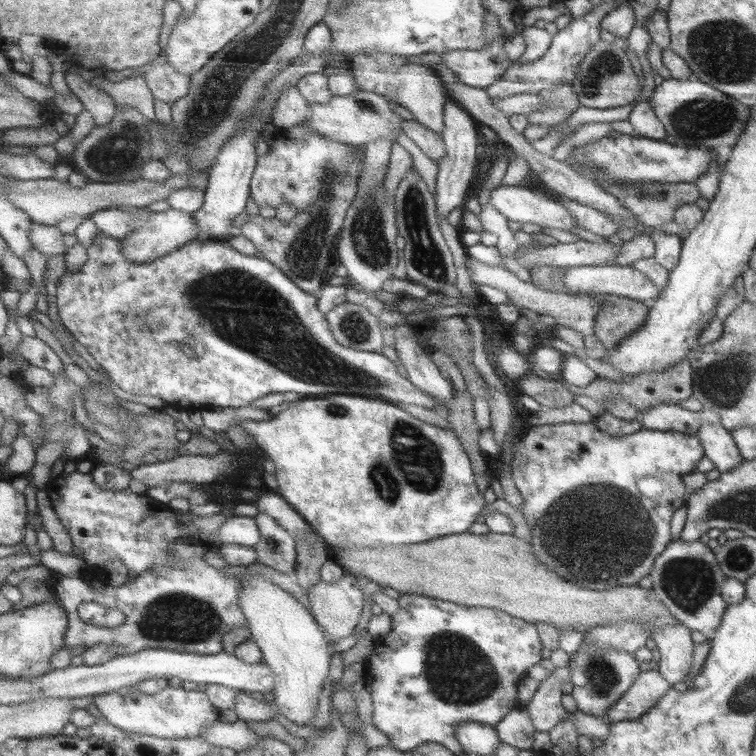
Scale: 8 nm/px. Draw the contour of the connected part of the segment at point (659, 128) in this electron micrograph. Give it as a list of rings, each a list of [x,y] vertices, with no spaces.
[[[639,97],[637,99],[637,102],[629,112],[627,121],[629,121],[633,130],[639,134],[639,137],[655,140],[663,140],[665,138],[664,126],[659,122],[653,110],[651,110],[649,98]]]

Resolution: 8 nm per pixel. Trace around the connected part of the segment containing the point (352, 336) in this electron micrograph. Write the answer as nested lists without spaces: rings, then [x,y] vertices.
[[[345,302],[326,314],[340,344],[366,352],[381,353],[386,347],[384,330],[365,306]]]

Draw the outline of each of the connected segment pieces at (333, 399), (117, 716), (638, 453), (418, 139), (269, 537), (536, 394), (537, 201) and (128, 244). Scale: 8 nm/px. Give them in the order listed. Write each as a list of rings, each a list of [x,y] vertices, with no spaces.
[[[335,394],[335,396],[329,396],[329,398],[301,400],[301,402],[297,402],[288,409],[281,411],[278,415],[271,417],[270,420],[239,419],[234,424],[243,426],[247,432],[257,438],[263,453],[271,458],[275,464],[275,473],[280,488],[278,494],[281,494],[297,509],[297,512],[300,512],[307,519],[307,522],[328,542],[331,548],[409,545],[432,541],[442,536],[469,532],[471,524],[482,519],[481,512],[488,505],[485,502],[485,496],[477,488],[472,457],[469,456],[457,433],[454,430],[451,431],[451,429],[425,422],[415,415],[409,414],[405,409],[399,408],[395,404],[389,404],[389,402],[371,400],[371,398],[363,398],[363,396],[349,396],[349,394],[339,396],[339,394]]]
[[[135,685],[126,686],[117,692],[96,695],[95,706],[103,717],[126,733],[156,738],[181,739],[197,738],[207,726],[221,720],[220,710],[209,700],[205,692],[185,688],[165,688],[158,694],[144,694]]]
[[[591,422],[538,424],[537,426],[526,427],[523,433],[516,436],[513,451],[512,478],[524,500],[522,513],[532,531],[531,544],[533,544],[533,552],[535,552],[537,560],[541,560],[541,564],[545,564],[549,570],[557,572],[557,576],[561,576],[563,580],[569,580],[571,584],[577,584],[577,586],[587,588],[587,590],[607,590],[607,588],[615,588],[615,586],[637,585],[643,576],[649,575],[653,560],[672,541],[669,535],[671,514],[686,503],[687,494],[685,484],[683,484],[683,475],[695,472],[698,460],[704,455],[697,434],[681,434],[681,432],[673,430],[662,431],[642,428],[628,435],[615,437],[615,435],[607,435],[607,433],[599,431]]]
[[[403,119],[403,131],[423,150],[424,154],[438,165],[443,157],[447,155],[447,146],[443,135],[427,128],[417,119]]]
[[[269,514],[256,516],[261,530],[261,541],[254,547],[264,565],[293,576],[297,570],[297,540]]]
[[[535,373],[527,374],[518,380],[523,394],[532,397],[539,406],[547,409],[561,408],[571,404],[575,396],[567,390],[564,383],[556,377],[543,379]]]
[[[502,186],[492,190],[490,199],[491,203],[509,220],[519,224],[534,223],[539,227],[548,227],[556,231],[570,232],[576,226],[575,218],[564,208],[561,203],[557,203],[551,195],[538,193],[533,187],[526,186]]]
[[[171,207],[165,212],[153,213],[145,226],[138,232],[131,232],[122,242],[124,242],[124,252],[132,262],[146,264],[161,256],[169,255],[190,241],[195,241],[201,232],[193,213],[182,212]]]

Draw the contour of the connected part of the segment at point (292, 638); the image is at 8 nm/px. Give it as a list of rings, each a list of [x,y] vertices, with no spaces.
[[[247,574],[245,576],[245,583],[241,589],[241,608],[249,620],[252,639],[264,652],[264,662],[277,673],[278,683],[274,692],[277,711],[297,726],[311,726],[308,725],[308,722],[315,716],[317,704],[319,704],[319,694],[326,686],[325,678],[329,676],[331,662],[333,662],[331,644],[324,629],[316,621],[316,617],[311,614],[312,611],[307,610],[293,594],[289,594],[287,590],[283,590],[281,586],[277,586],[269,578],[263,578],[259,575]]]

